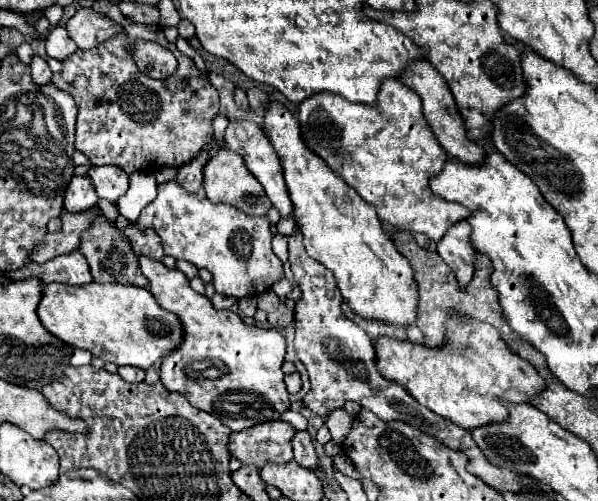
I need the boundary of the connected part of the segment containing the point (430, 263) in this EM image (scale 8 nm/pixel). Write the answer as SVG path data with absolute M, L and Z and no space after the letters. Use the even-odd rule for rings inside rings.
M398 230L394 244L410 260L410 266L414 268L414 276L416 276L418 292L420 292L416 326L424 332L428 348L437 349L444 344L446 337L445 323L451 316L459 315L461 319L474 318L474 320L484 320L484 322L488 320L492 324L500 322L498 320L500 312L496 308L498 306L498 296L496 296L496 290L492 288L492 284L488 284L488 276L492 274L492 262L488 260L488 256L480 253L476 255L476 272L474 272L474 278L472 278L472 282L464 290L460 290L460 284L458 284L454 272L448 268L448 264L444 264L444 260L440 258L440 254L422 250L414 242L412 234L408 234L404 230ZM434 322L438 324L438 328L436 328Z

